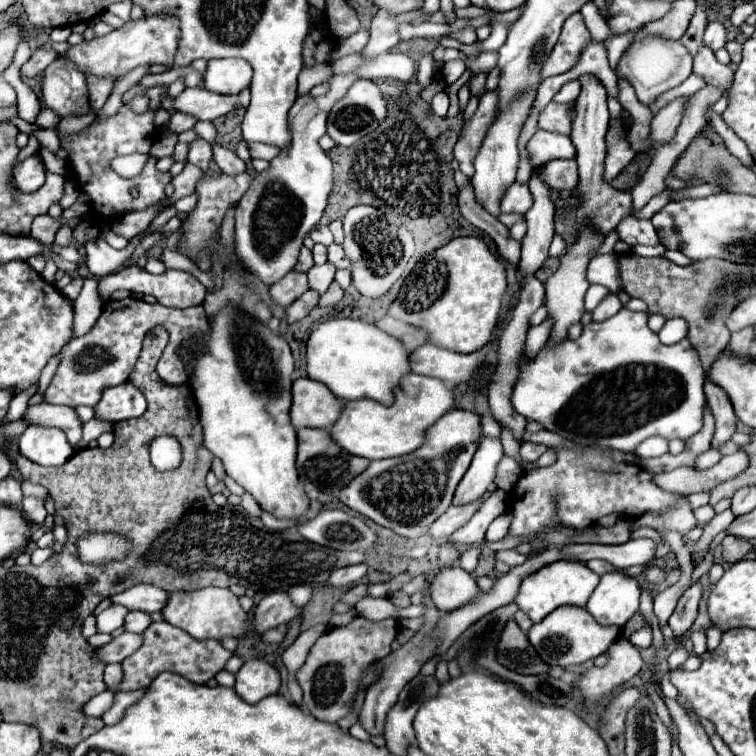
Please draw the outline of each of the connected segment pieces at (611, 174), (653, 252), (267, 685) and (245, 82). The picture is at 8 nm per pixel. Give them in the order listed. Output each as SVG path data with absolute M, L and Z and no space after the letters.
M624 121L618 127L608 129L606 143L608 143L608 155L606 155L604 179L610 181L636 157L636 153L630 149L630 145L626 141L626 125L624 125Z
M658 243L658 245L654 245L654 247L646 247L646 245L636 245L636 247L632 247L632 253L640 253L642 257L662 257L664 255L664 251L666 251L666 247L662 245L662 243Z
M248 659L236 673L236 693L246 703L258 703L260 699L276 693L280 689L280 671L274 663L266 659Z
M210 59L202 87L214 93L238 95L250 85L252 67L244 59Z

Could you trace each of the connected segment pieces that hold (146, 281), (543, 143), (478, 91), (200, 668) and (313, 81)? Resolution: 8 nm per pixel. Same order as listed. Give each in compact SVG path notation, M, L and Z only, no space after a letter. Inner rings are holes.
M138 265L124 267L122 271L118 271L114 275L108 275L106 279L100 279L100 283L98 283L98 293L100 293L102 299L108 297L110 293L114 293L116 289L128 289L136 295L154 295L158 299L158 303L162 303L166 307L176 307L176 309L202 305L202 301L206 297L204 285L192 273L186 273L186 271L180 271L180 269L166 269L164 273L154 275L154 273L148 273L146 269L142 269Z
M538 129L534 133L534 137L528 141L526 149L530 151L534 165L546 163L550 159L574 159L576 157L574 143L568 137L552 135L542 129Z
M476 73L470 81L468 81L468 89L470 89L470 93L474 95L474 97L482 97L484 93L486 93L486 73Z
M160 621L160 623L152 623L152 627L148 627L144 631L144 643L142 647L126 657L122 661L122 669L124 669L124 679L120 683L120 691L134 691L134 689L142 689L148 687L154 677L162 671L172 671L178 673L186 679L190 679L192 683L206 683L208 679L212 679L218 671L224 669L226 661L232 657L232 651L224 649L220 645L220 641L216 639L194 639L190 635L186 635L186 631Z
M312 67L312 69L302 69L300 77L298 77L298 93L300 95L308 95L312 87L330 79L334 73L332 73L332 67Z

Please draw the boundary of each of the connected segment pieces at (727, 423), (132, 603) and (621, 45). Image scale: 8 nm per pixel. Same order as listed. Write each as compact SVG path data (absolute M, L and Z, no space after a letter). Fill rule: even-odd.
M706 381L704 391L706 391L708 407L716 419L716 431L714 431L710 445L712 445L712 449L718 449L720 445L728 443L732 439L732 435L736 433L736 415L720 387L714 387L710 381Z
M138 583L138 585L130 587L128 591L112 597L114 603L124 605L130 611L148 611L148 613L162 611L166 607L168 599L170 599L170 593L152 583Z
M642 27L634 29L634 31L628 31L628 33L622 33L622 35L616 35L616 37L612 37L612 39L608 41L608 59L610 59L610 67L612 67L612 69L616 67L616 63L618 63L620 55L622 55L622 51L626 51L626 49L630 47L632 39L638 35L640 29L642 29Z

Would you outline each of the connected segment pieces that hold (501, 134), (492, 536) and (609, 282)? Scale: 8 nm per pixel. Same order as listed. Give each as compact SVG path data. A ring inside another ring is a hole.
M530 95L530 99L522 99L522 103L514 103L508 105L506 111L502 111L498 123L494 123L494 127L490 127L490 131L486 133L486 139L482 141L482 147L476 155L474 167L476 173L472 177L472 187L474 187L474 197L476 201L494 217L500 217L500 201L506 193L506 189L516 181L516 169L518 169L518 135L520 129L528 117L528 109L534 101L534 95Z
M506 511L506 513L502 513L500 517L496 517L496 519L490 523L484 541L486 541L486 543L490 543L490 541L500 541L500 539L506 535L508 527L510 527L510 513Z
M597 255L591 259L587 267L587 280L590 284L604 285L612 293L622 291L622 283L618 279L618 257L612 255Z

